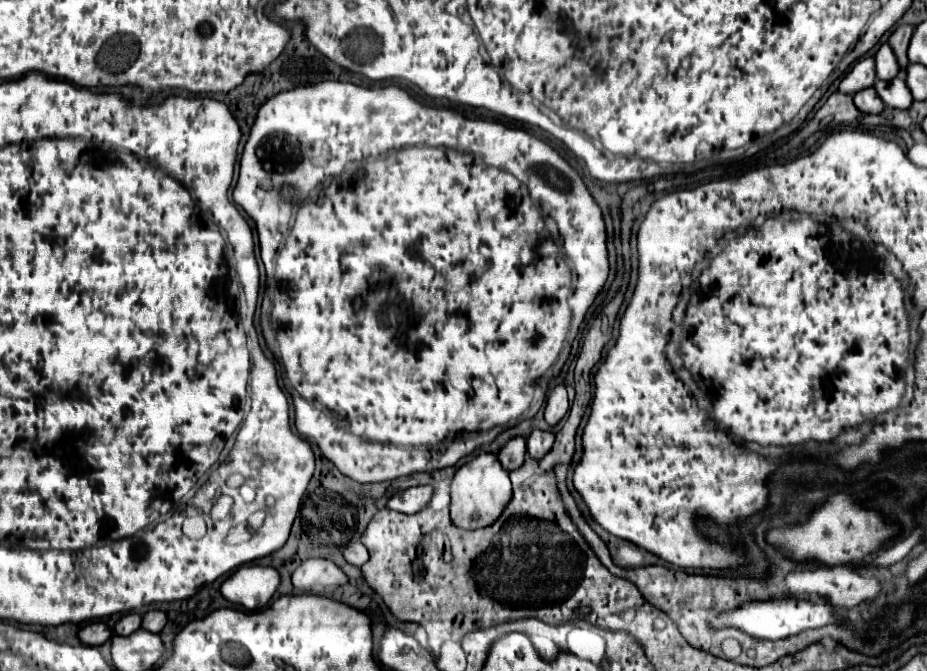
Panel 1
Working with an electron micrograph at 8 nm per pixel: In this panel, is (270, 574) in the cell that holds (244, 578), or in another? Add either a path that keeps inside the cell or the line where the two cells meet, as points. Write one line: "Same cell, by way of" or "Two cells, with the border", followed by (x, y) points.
Same cell, by way of (257, 580)

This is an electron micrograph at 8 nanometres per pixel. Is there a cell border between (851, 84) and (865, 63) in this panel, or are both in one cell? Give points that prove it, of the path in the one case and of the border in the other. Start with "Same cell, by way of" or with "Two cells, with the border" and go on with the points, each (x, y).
Same cell, by way of (854, 74)

